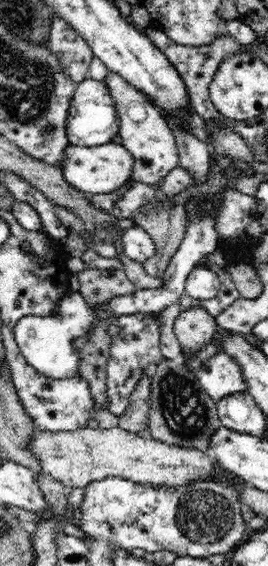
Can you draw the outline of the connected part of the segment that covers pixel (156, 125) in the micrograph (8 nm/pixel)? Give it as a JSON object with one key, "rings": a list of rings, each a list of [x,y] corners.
{"rings":[[[109,72],[102,81],[107,86],[111,99],[114,101],[119,128],[118,141],[126,147],[134,158],[132,177],[126,185],[110,194],[89,194],[88,200],[92,206],[104,212],[110,212],[116,198],[119,198],[127,187],[134,182],[142,182],[146,185],[156,186],[162,183],[165,175],[179,166],[178,148],[175,135],[170,129],[169,123],[163,117],[162,111],[150,102],[137,87],[130,85],[122,76]]]}

